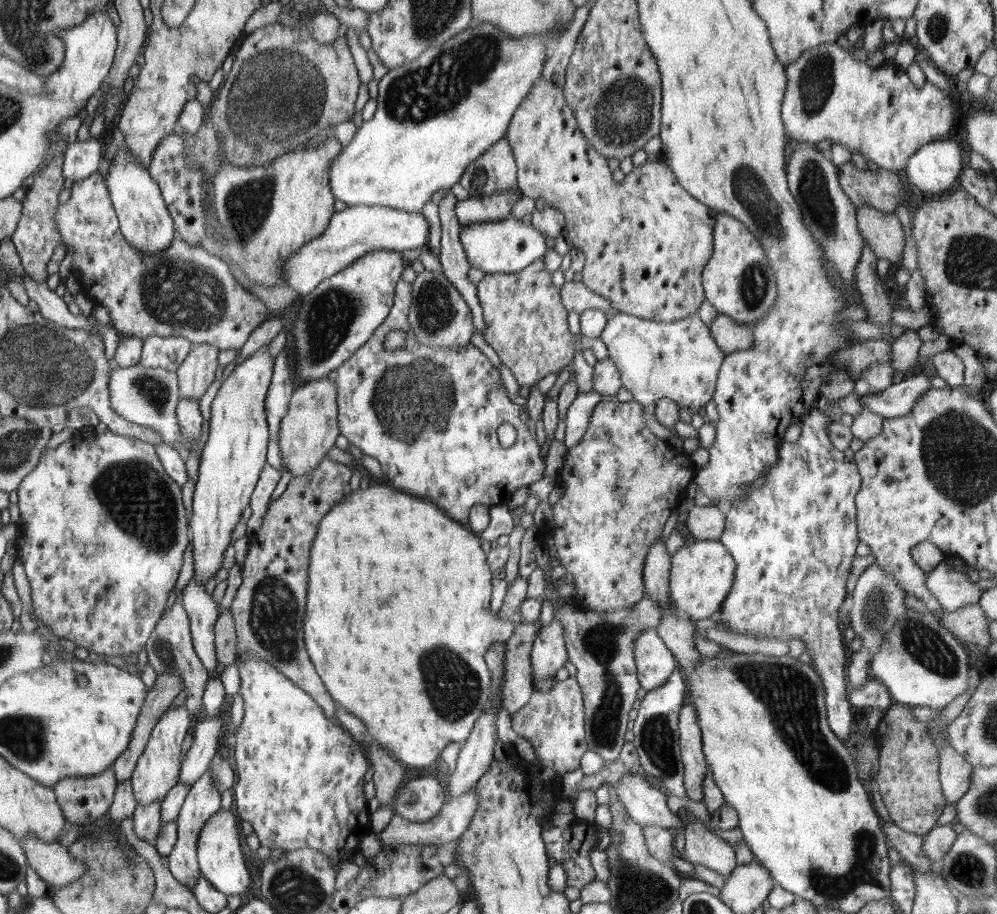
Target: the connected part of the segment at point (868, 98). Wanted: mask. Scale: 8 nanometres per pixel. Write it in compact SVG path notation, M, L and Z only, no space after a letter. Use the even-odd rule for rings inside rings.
M833 42L833 44L819 44L817 48L811 48L811 50L805 50L797 60L791 60L789 66L785 66L785 78L787 78L787 88L785 88L785 96L783 96L783 102L781 102L781 120L783 120L783 126L785 126L785 136L795 142L795 140L805 140L805 142L811 142L811 144L817 144L821 140L831 140L835 144L841 144L845 146L849 152L857 152L857 156L861 156L865 162L873 162L879 170L885 170L885 172L899 172L907 166L907 160L925 144L929 142L935 142L935 140L943 140L943 136L951 130L951 122L953 122L953 116L955 116L955 106L953 106L953 100L949 100L945 96L945 92L941 92L939 88L931 86L929 82L923 84L923 88L917 88L913 86L913 82L909 80L909 76L899 68L895 66L891 60L887 64L881 64L877 68L869 68L865 64L865 60L859 60L857 56L851 54L851 50L843 48L839 42Z

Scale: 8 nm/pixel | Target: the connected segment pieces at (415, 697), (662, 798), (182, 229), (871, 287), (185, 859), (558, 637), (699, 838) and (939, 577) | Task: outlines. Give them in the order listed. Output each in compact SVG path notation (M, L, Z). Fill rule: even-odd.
M373 482L369 488L355 490L349 498L343 498L335 508L331 508L329 516L321 520L321 528L317 528L317 540L313 540L309 552L309 568L307 568L307 606L305 606L305 650L309 650L309 660L313 662L321 682L325 682L325 690L333 698L333 704L339 704L349 714L355 714L367 728L367 732L387 748L391 758L395 758L401 766L433 766L439 758L441 750L449 742L459 742L461 746L467 742L473 726L477 724L479 714L489 704L491 682L489 670L485 666L485 652L491 644L507 640L513 636L513 622L499 620L497 614L489 610L491 596L491 580L493 574L487 564L487 554L479 548L479 536L465 530L457 522L449 520L435 506L421 502L421 498L413 498L411 494L395 492L379 482Z
M629 774L621 778L613 790L639 826L661 826L667 830L681 822L679 814L669 812L667 796L663 790L651 788L643 774Z
M175 130L173 134L165 136L165 140L157 146L157 150L153 152L153 160L149 162L149 176L157 182L157 186L161 188L161 196L165 196L165 204L169 206L169 214L173 214L173 224L177 226L177 234L183 242L187 242L189 246L199 246L199 242L203 238L207 238L209 228L207 228L207 220L205 220L205 210L201 208L201 198L203 198L203 178L197 170L191 170L185 164L185 138L181 136L179 130Z
M869 244L863 246L861 258L855 268L857 276L857 290L863 302L863 308L867 312L867 322L871 324L887 324L891 322L891 306L883 292L881 276L877 274L877 256L869 248Z
M205 772L191 788L189 788L189 794L185 796L185 804L181 806L181 812L177 816L177 842L173 846L173 850L169 852L167 856L167 868L171 872L171 876L179 882L179 884L185 884L185 888L189 888L189 892L193 894L193 886L197 884L195 880L199 878L201 870L199 870L199 862L197 862L197 840L199 840L199 834L201 834L201 828L207 824L207 820L219 812L219 802L221 802L221 794L219 790L215 790L213 786L213 780L211 780L211 774Z
M553 618L549 626L537 632L537 638L533 640L531 658L529 658L533 682L555 678L557 670L563 668L565 662L569 662L563 634L565 630L557 618Z
M695 820L693 824L685 824L685 822L681 824L683 824L683 842L679 848L683 852L683 860L701 864L717 872L721 878L729 878L731 872L737 868L733 848L719 836L707 832Z
M941 562L931 572L923 574L923 580L929 592L937 598L943 612L955 612L965 604L975 604L981 598L981 590L977 584L969 580L969 576L949 568Z

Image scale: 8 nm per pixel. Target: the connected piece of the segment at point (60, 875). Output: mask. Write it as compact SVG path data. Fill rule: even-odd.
M29 832L27 838L21 840L21 848L25 848L29 864L49 888L63 888L65 884L79 880L85 872L83 862L73 858L67 848L59 846L59 840L41 842Z

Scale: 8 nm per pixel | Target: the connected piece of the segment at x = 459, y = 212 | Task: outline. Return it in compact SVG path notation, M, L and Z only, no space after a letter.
M505 190L491 198L469 198L455 204L455 220L459 228L481 222L501 222L511 216L511 206L521 198L519 190Z

